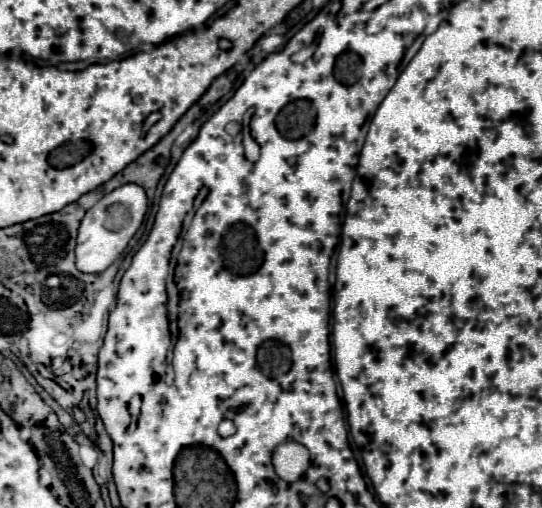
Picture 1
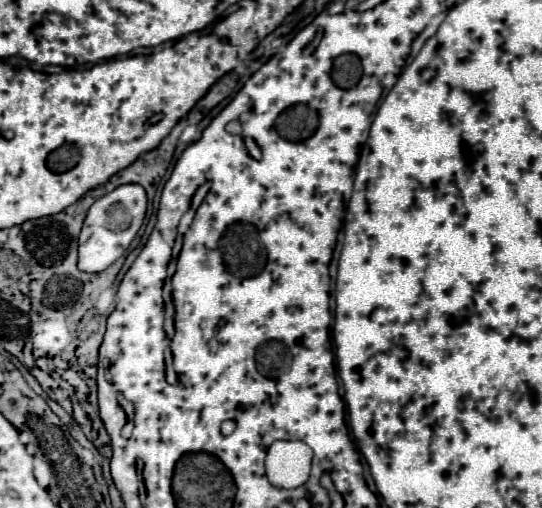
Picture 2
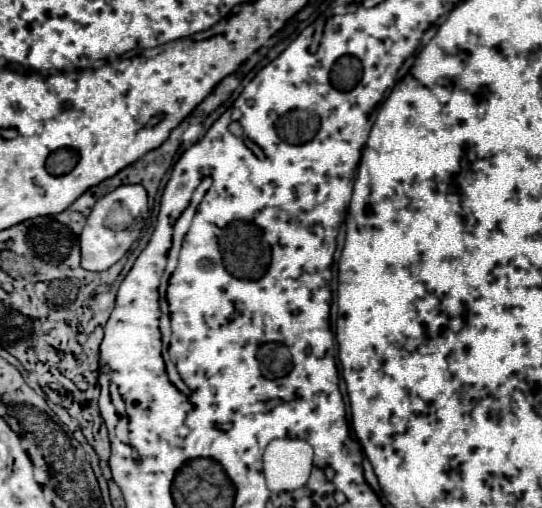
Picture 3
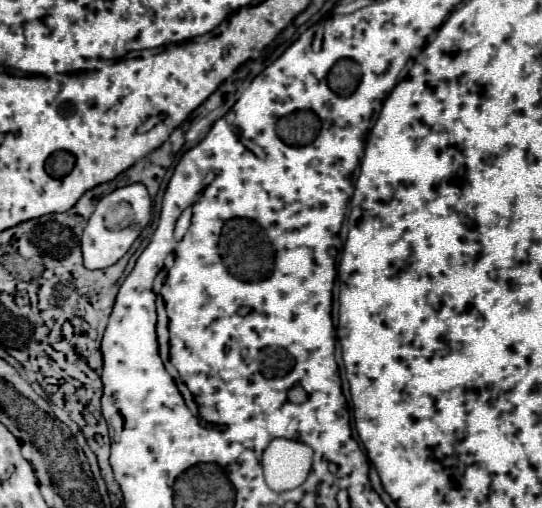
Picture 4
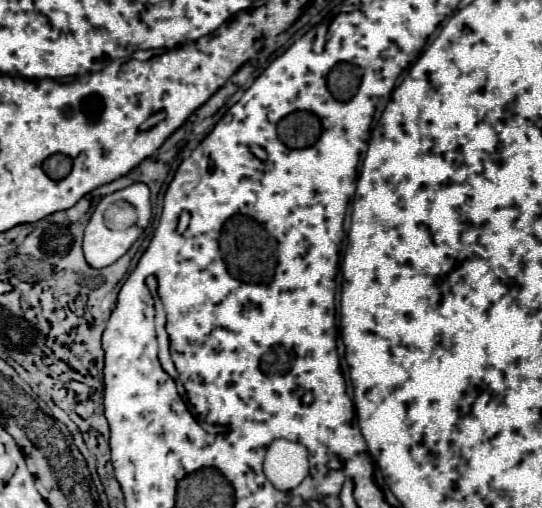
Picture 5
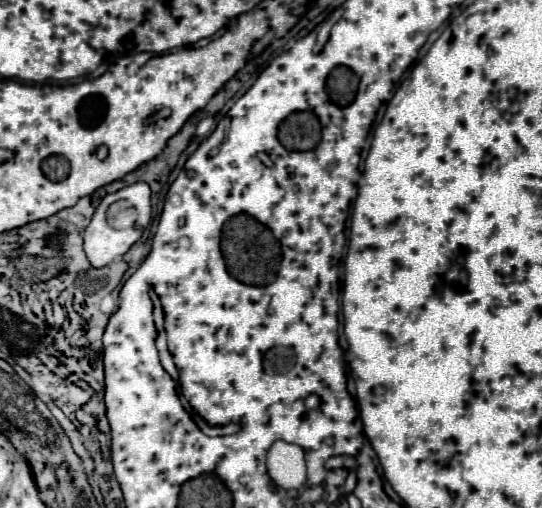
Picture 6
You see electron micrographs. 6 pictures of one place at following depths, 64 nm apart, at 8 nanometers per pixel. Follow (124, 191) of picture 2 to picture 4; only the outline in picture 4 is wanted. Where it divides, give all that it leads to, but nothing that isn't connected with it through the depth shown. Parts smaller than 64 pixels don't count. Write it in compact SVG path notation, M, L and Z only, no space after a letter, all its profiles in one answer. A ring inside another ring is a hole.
M130 184L104 196L96 204L96 210L90 216L82 234L84 266L90 270L98 270L98 268L108 268L116 264L130 250L134 240L140 236L142 228L148 224L150 208L152 208L152 202L144 184Z

